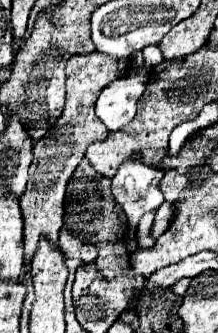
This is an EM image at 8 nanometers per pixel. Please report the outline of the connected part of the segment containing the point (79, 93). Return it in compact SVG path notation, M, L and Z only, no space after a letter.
M93 51L89 55L73 55L67 63L67 101L63 115L57 119L57 125L49 129L49 133L37 141L33 147L33 163L29 167L27 189L19 199L23 213L23 243L25 243L25 267L29 267L33 253L39 247L39 241L45 237L55 243L59 237L59 229L63 227L63 199L65 185L81 159L85 157L87 145L95 141L105 141L109 131L95 117L95 101L97 95L109 81L125 77L131 67L129 59L113 59L105 53Z

